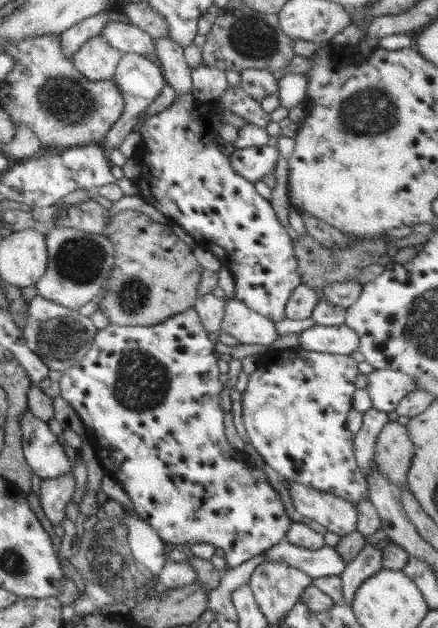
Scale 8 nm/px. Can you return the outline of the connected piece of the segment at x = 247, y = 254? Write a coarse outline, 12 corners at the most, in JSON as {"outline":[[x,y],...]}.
{"outline":[[236,86],[149,116],[144,202],[212,251],[236,299],[279,321],[302,284],[270,201],[216,146]]}

